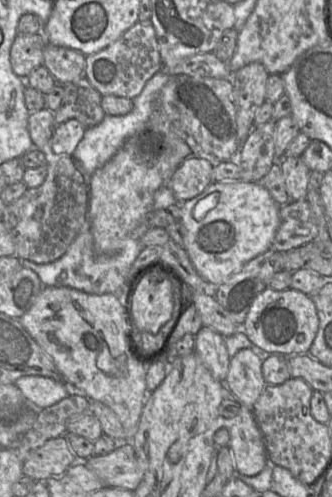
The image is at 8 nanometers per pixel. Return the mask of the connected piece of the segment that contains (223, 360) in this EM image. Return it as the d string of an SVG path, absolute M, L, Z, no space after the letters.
M202 326L195 335L194 352L217 380L224 382L231 357L225 337L208 326Z

